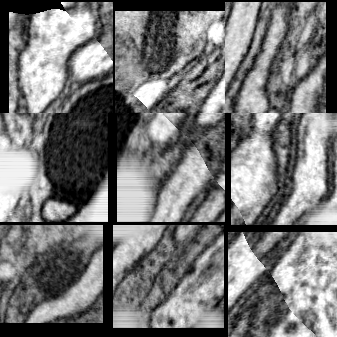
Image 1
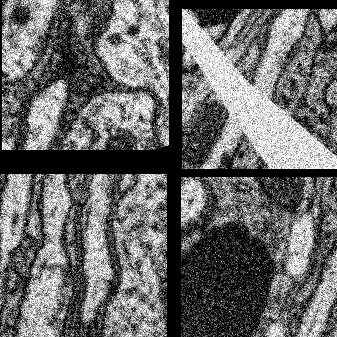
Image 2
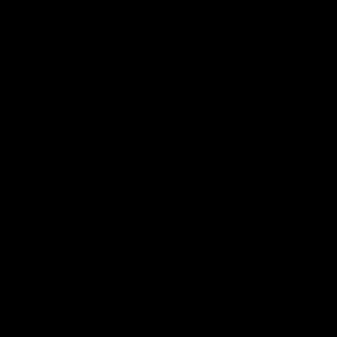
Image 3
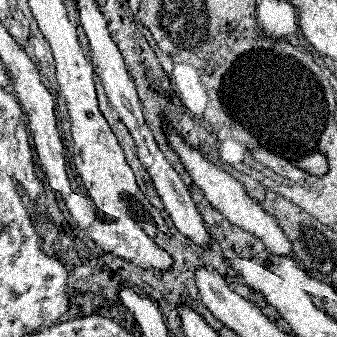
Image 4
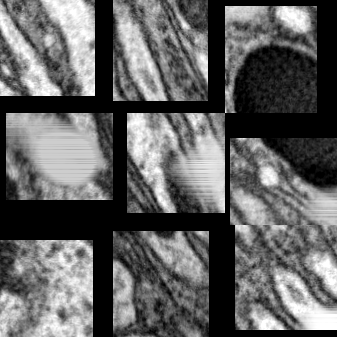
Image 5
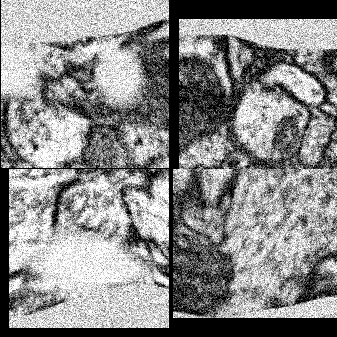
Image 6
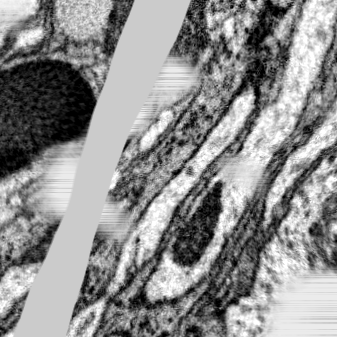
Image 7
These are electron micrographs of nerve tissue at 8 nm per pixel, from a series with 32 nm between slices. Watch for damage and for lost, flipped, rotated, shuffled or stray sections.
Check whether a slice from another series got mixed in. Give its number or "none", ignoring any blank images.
6

